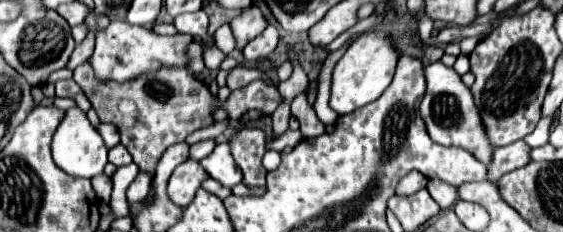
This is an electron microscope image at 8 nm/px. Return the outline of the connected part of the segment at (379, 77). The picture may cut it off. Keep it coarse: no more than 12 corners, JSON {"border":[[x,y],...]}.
{"border":[[361,34],[335,64],[329,106],[351,114],[391,84],[399,54]]}

